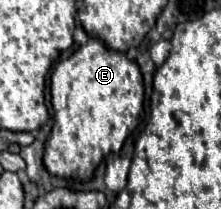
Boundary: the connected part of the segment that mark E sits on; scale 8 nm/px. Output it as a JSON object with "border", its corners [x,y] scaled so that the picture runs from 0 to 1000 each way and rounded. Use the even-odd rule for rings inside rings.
{"border":[[[398,177],[398,206],[353,225],[299,292],[271,292],[226,368],[235,512],[244,512],[244,608],[208,675],[199,789],[235,837],[335,847],[398,866],[425,809],[471,770],[480,742],[534,732],[561,665],[624,608],[633,541],[652,522],[652,388],[615,292],[579,282],[570,254],[480,225],[471,196]]]}

